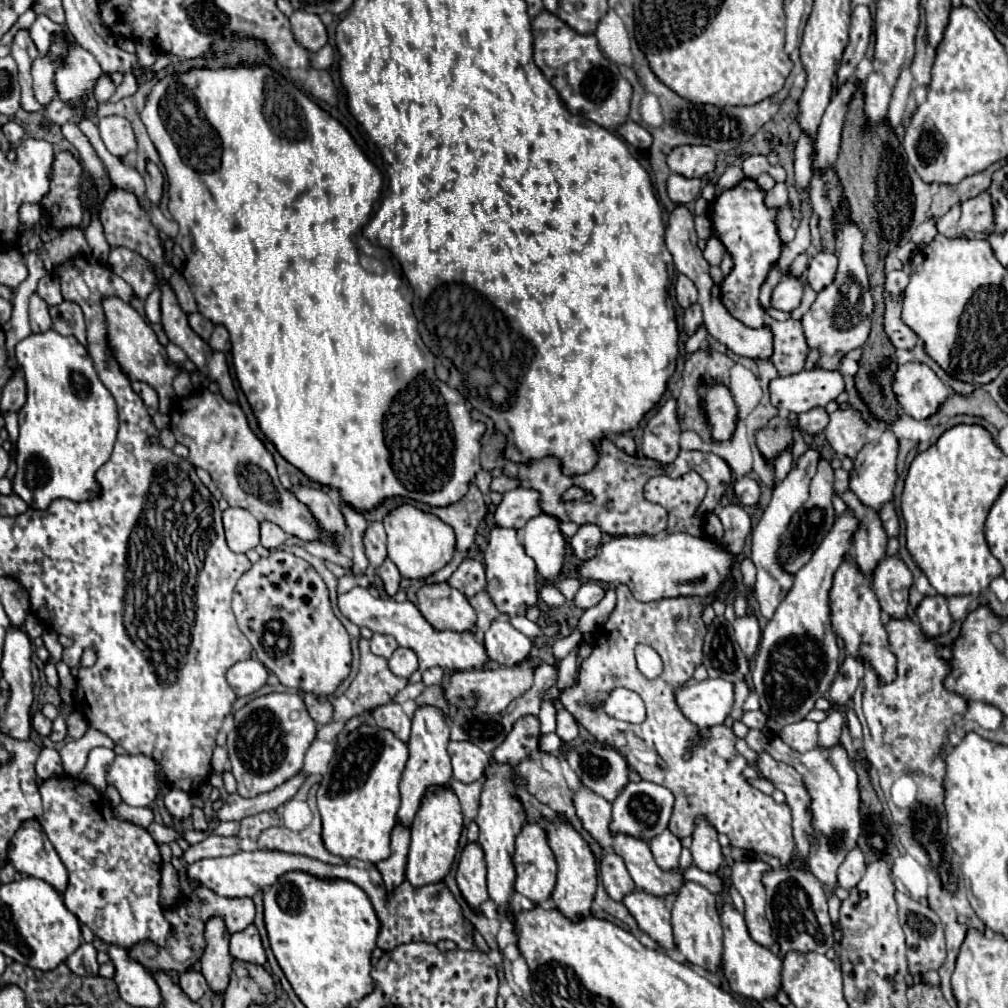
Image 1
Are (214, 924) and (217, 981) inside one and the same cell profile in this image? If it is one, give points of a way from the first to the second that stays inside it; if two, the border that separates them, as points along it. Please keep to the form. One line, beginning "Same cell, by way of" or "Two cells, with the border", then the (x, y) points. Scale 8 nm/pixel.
Same cell, by way of (219, 981)

